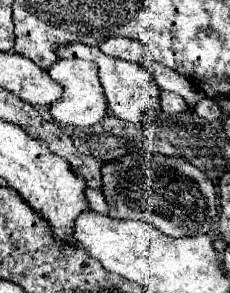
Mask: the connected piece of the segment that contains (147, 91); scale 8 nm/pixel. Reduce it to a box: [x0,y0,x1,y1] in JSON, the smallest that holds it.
[56,42,160,124]

